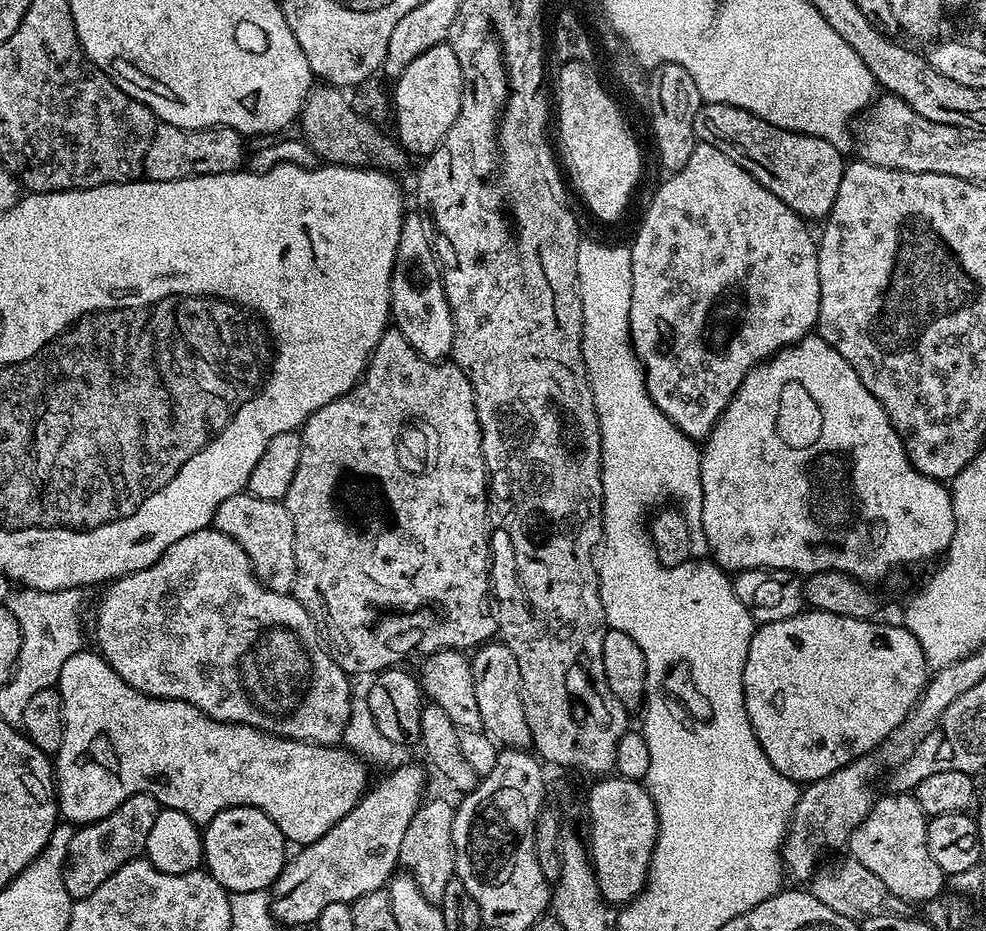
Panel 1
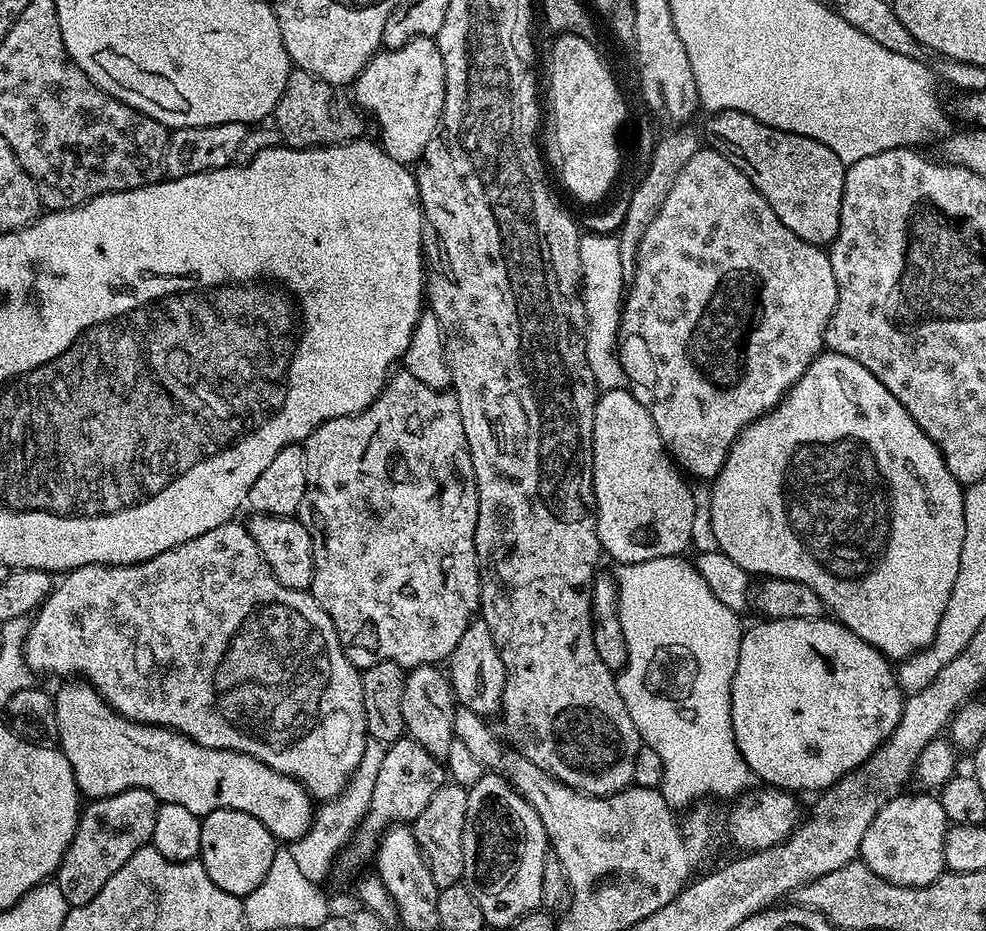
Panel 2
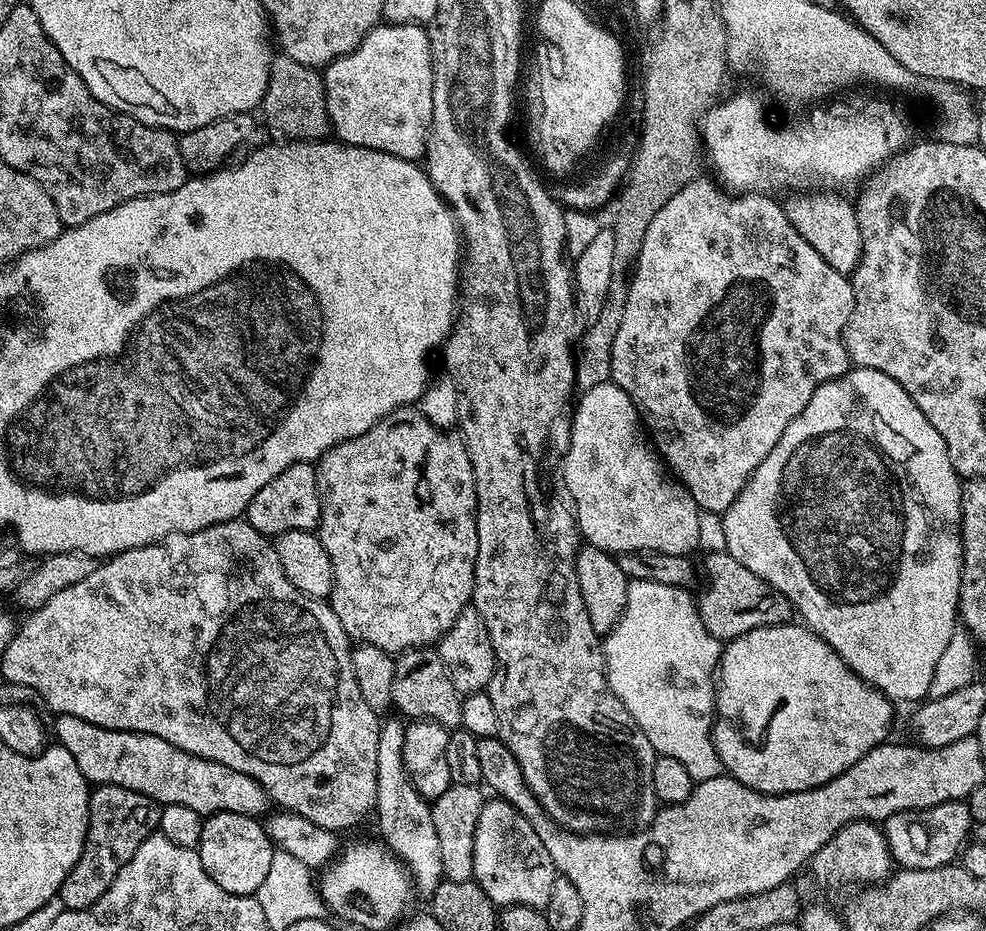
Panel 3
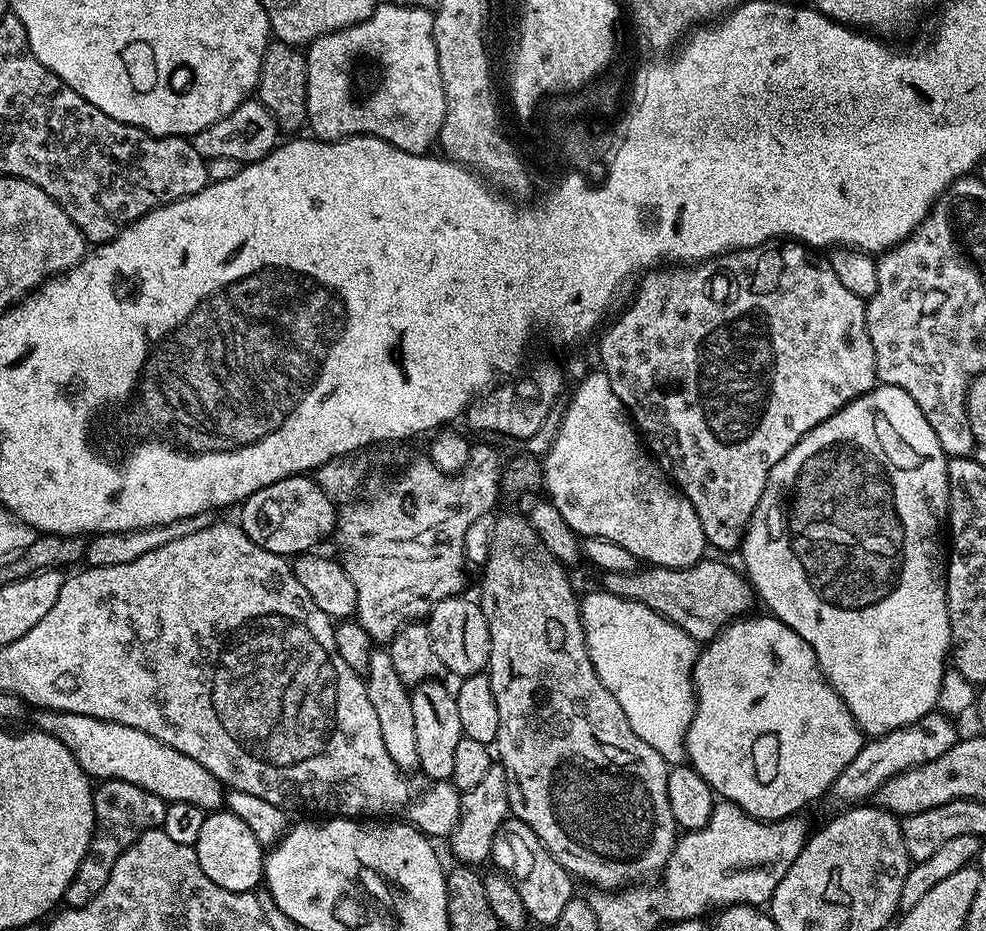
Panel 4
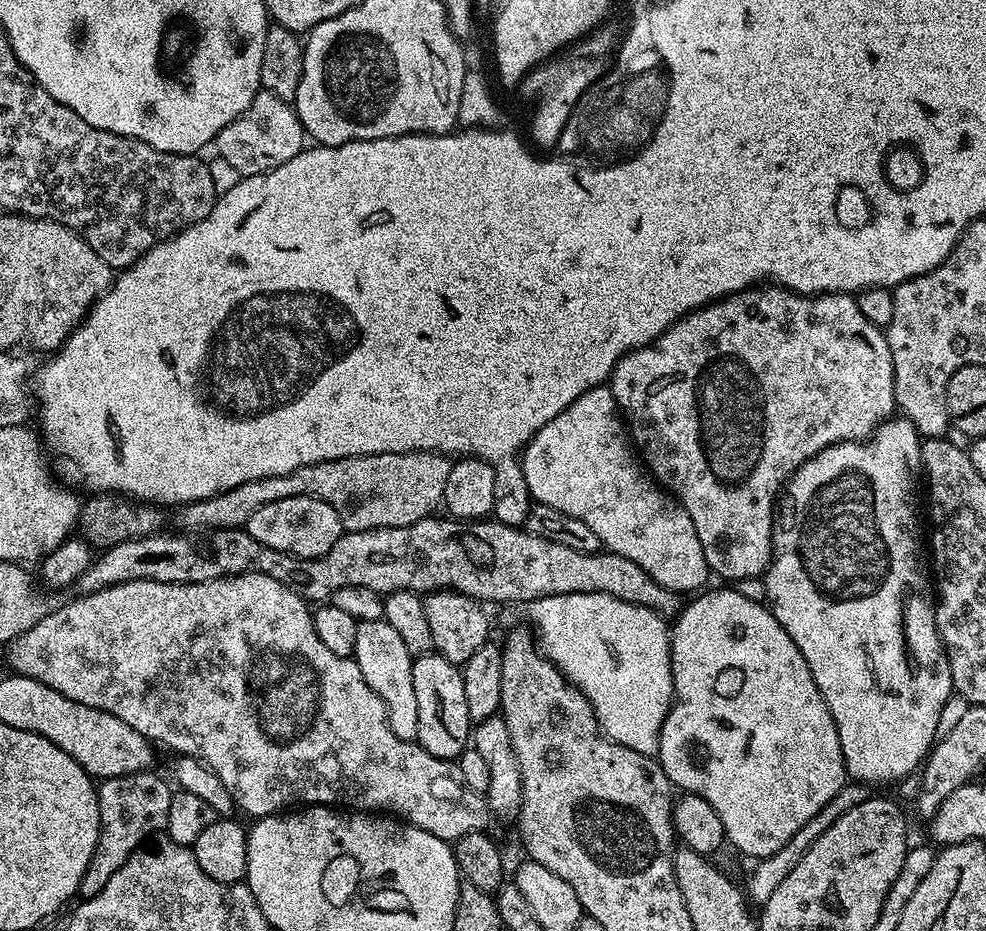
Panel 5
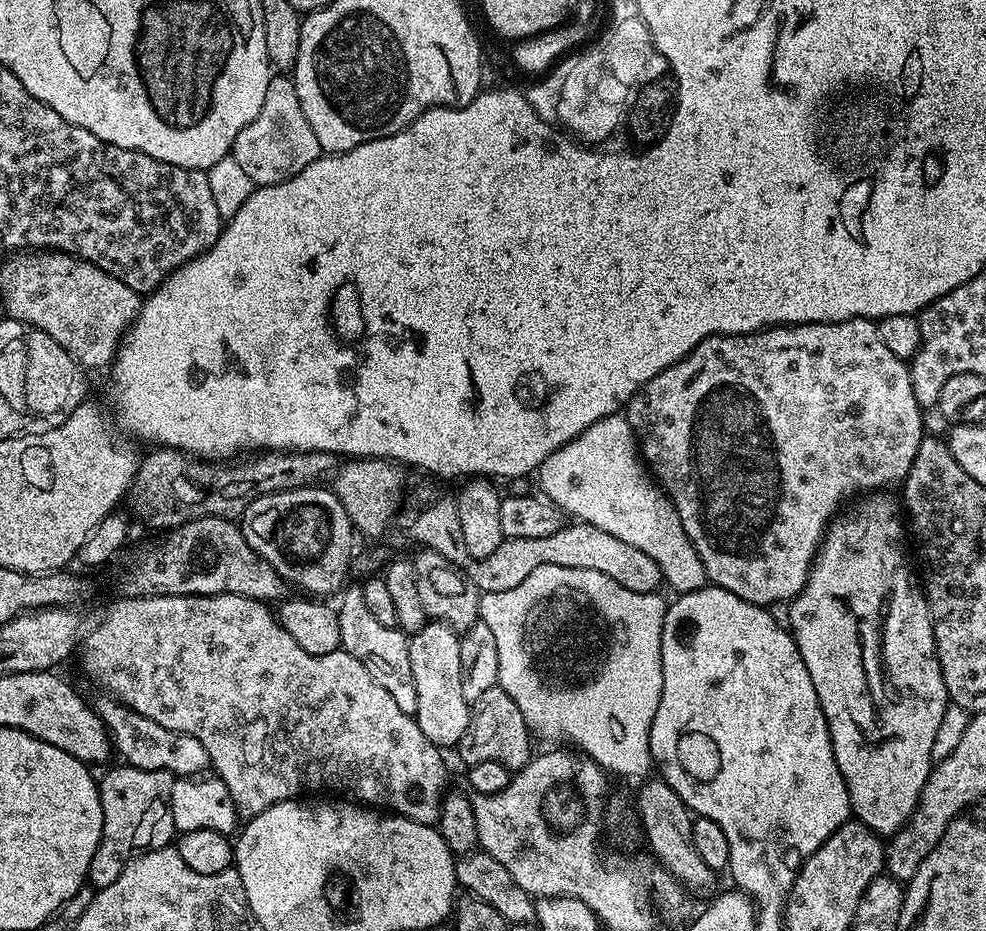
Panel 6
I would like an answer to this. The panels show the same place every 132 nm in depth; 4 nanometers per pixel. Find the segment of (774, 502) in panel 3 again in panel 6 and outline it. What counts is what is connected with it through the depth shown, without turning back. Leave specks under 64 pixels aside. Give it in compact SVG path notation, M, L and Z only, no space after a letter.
M868 494L863 498L857 499L855 503L851 505L853 508L850 509L849 512L847 512L847 510L841 511L839 515L837 515L835 519L829 523L824 533L824 539L820 541L820 547L816 549L816 559L812 562L812 569L808 571L808 580L804 583L804 589L796 595L795 600L791 601L789 608L792 609L788 612L789 621L787 620L787 623L790 625L790 631L793 638L796 640L798 650L802 654L802 662L806 662L806 670L810 670L810 682L814 682L814 690L818 690L818 702L822 706L824 717L828 723L830 738L832 739L832 749L834 750L834 758L838 762L838 770L846 782L846 790L850 794L852 816L859 820L860 823L865 824L865 826L870 831L876 833L877 836L881 838L891 838L895 836L905 824L907 824L908 819L911 818L914 814L914 810L918 806L920 795L922 794L922 790L928 781L928 775L932 773L932 769L934 767L934 761L932 759L932 751L934 750L934 734L938 734L938 725L941 724L942 714L944 713L944 709L949 707L950 701L948 698L948 691L944 685L944 679L942 678L942 670L940 669L940 663L938 662L938 654L936 653L936 643L934 642L934 630L932 629L932 619L930 618L930 610L928 609L928 600L924 597L923 591L921 591L917 585L916 588L912 585L912 568L908 565L908 548L904 545L904 532L906 536L905 521L903 519L900 521L899 518L896 517L895 502L888 496L880 495L884 494Z

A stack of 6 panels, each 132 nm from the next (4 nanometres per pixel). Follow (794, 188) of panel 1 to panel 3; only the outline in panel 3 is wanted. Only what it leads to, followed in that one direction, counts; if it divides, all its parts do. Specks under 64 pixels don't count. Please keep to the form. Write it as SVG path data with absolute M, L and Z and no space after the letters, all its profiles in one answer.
M804 190L799 194L792 194L788 201L783 201L784 213L790 218L790 226L822 254L834 270L850 274L858 266L862 254L862 232L858 230L856 209L851 203L843 200L841 193L836 190Z

